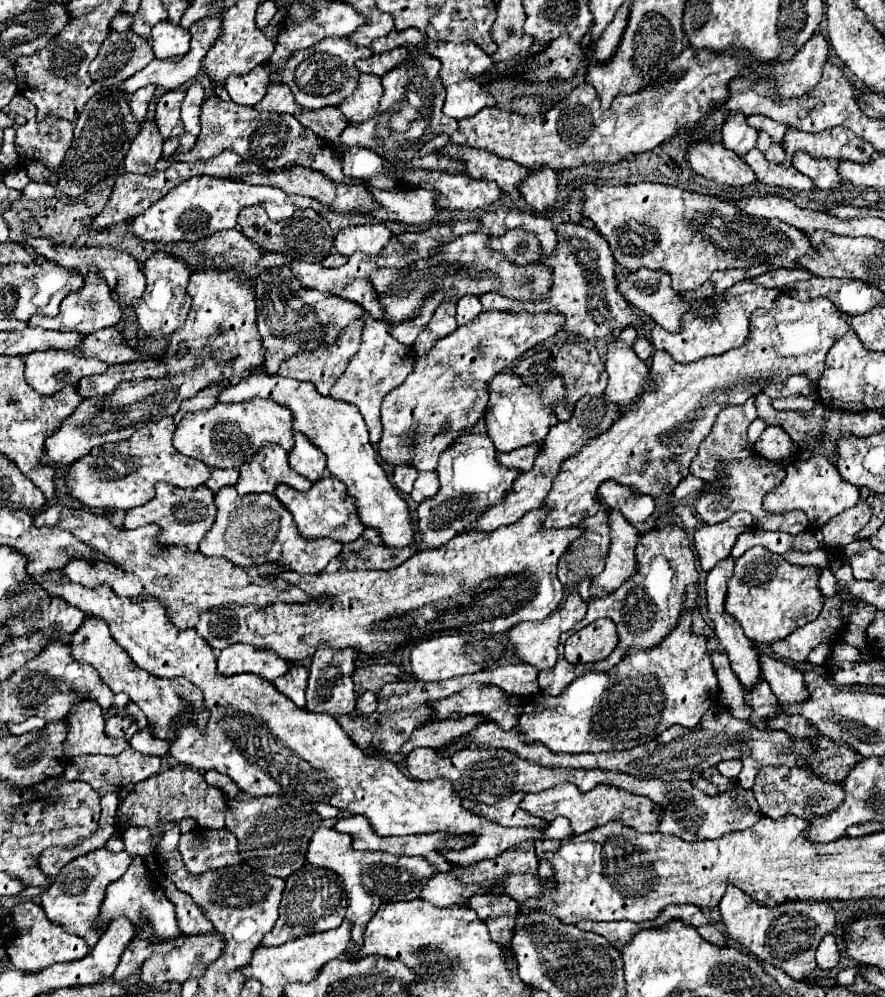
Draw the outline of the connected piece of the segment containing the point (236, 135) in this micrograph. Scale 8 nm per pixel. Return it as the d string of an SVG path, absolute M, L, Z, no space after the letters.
M209 96L203 102L201 110L201 132L195 146L185 154L175 154L173 158L161 156L155 164L157 170L165 170L173 162L199 162L215 158L223 150L233 150L245 162L257 164L267 170L279 170L285 166L305 166L329 176L335 182L359 184L363 180L353 180L343 174L343 162L335 156L333 148L321 140L315 132L301 126L299 120L291 114L275 114L275 112L259 112L251 106L239 106L233 102L225 102L217 96Z

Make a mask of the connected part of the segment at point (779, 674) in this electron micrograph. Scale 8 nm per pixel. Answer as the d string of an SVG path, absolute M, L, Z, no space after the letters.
M759 654L759 660L763 676L769 682L773 694L777 696L781 708L809 700L809 690L801 670L791 668L785 662L777 662L765 654Z

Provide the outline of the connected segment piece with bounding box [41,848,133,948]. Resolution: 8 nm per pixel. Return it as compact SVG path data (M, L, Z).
M99 848L89 852L87 856L79 856L75 860L71 860L55 878L55 882L41 894L41 906L47 914L47 918L65 928L69 934L75 934L79 938L83 938L89 948L95 948L97 940L101 938L101 934L107 930L107 926L97 926L95 924L95 916L101 914L101 902L105 898L105 888L119 880L127 868L131 866L133 858L123 850L123 852L109 852L107 848Z

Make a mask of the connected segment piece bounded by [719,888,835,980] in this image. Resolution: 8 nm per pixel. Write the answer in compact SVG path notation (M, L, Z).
M727 888L719 910L727 932L735 942L743 944L743 948L749 950L755 958L781 968L795 980L807 978L817 968L815 950L823 936L835 928L835 912L827 906L827 902L791 902L779 908L759 908L759 904L755 904L743 890Z

